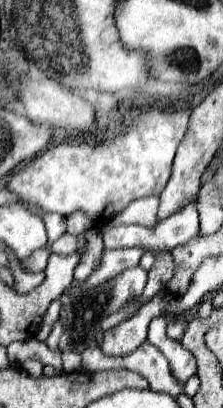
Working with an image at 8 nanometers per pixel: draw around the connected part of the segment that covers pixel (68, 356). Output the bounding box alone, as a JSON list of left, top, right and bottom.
[62,351,82,371]

